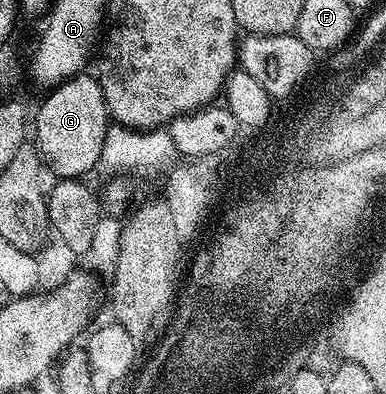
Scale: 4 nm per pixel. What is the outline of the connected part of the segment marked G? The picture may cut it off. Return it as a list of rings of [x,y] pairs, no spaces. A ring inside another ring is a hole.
[[[77,75],[53,88],[48,98],[34,113],[34,137],[43,164],[53,169],[57,178],[83,178],[84,173],[94,170],[100,164],[102,143],[110,124],[110,114],[99,80],[95,76]]]

